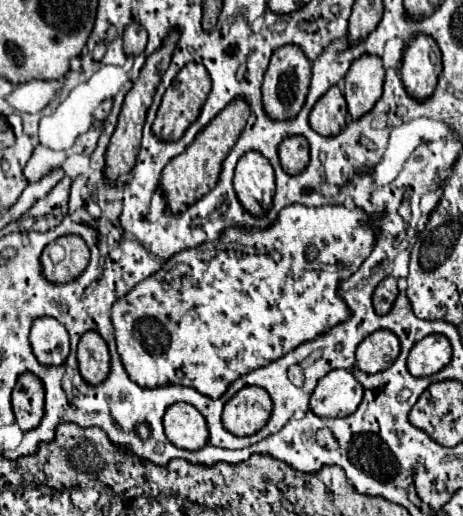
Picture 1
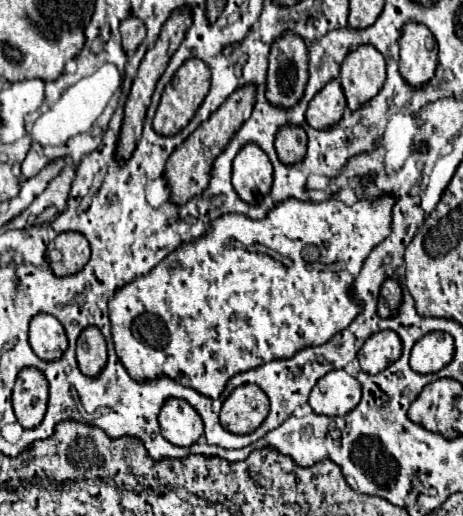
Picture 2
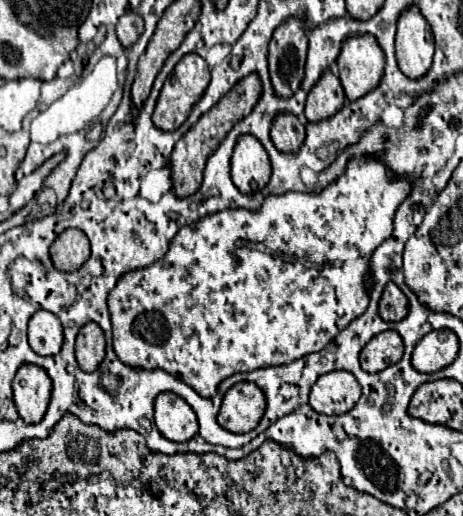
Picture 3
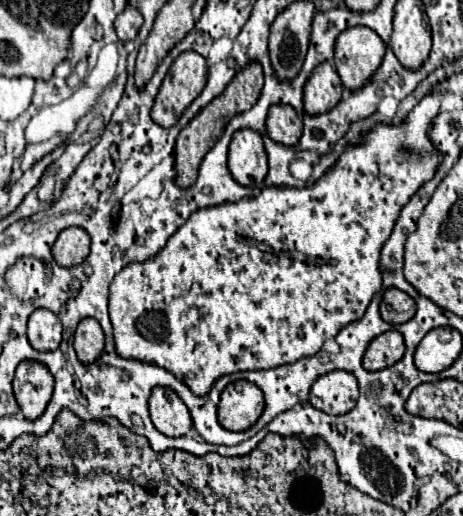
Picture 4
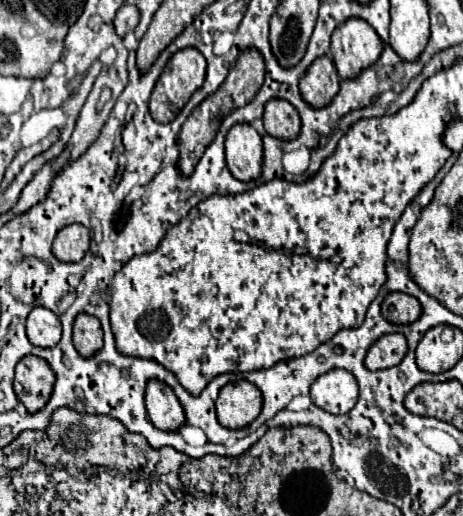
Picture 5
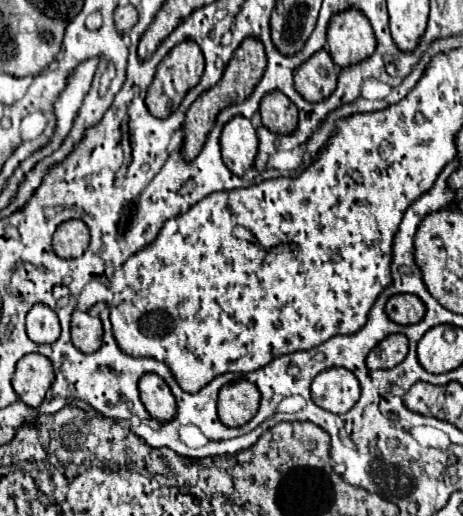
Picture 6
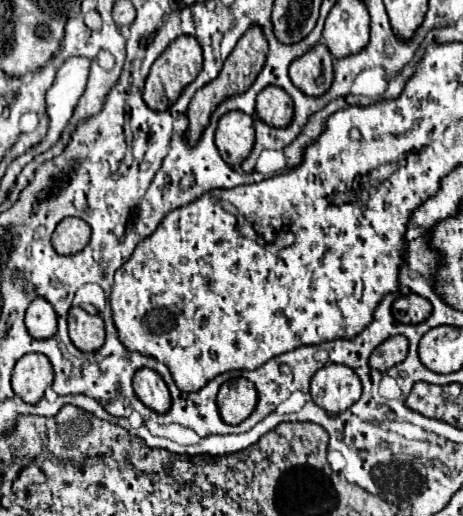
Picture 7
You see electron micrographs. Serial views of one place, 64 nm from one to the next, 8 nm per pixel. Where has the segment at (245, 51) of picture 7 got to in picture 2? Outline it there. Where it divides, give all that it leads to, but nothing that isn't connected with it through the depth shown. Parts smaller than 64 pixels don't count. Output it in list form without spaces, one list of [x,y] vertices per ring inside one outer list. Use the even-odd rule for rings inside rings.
[[[240,88],[236,90],[204,124],[200,124],[200,128],[196,128],[196,132],[192,132],[192,136],[188,136],[188,140],[176,148],[176,152],[168,158],[166,162],[166,170],[164,170],[164,178],[168,182],[170,188],[170,198],[176,206],[184,206],[190,198],[200,196],[208,184],[210,184],[210,174],[214,168],[214,160],[224,152],[224,148],[228,146],[228,142],[232,140],[232,136],[240,130],[240,126],[250,118],[252,106],[254,106],[254,88]]]

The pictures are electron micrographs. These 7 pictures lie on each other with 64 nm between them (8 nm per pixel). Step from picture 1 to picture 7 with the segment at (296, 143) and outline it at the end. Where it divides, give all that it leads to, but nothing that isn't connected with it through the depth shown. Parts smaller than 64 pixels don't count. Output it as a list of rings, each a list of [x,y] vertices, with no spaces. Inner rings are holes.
[[[268,86],[256,98],[256,112],[264,124],[284,128],[294,116],[294,104],[282,88]]]

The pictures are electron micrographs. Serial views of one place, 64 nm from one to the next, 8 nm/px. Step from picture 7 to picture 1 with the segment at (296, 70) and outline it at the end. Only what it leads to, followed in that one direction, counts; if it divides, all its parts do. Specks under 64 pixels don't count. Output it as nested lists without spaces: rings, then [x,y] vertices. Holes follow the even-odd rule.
[[[332,86],[312,108],[310,126],[322,136],[336,136],[346,128],[346,100],[336,86]]]

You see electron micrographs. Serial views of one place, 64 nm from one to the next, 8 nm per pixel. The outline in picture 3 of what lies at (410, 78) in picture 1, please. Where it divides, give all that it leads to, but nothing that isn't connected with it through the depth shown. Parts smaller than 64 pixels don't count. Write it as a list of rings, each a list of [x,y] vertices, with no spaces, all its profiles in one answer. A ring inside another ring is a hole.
[[[416,8],[404,12],[398,20],[396,58],[398,68],[412,80],[422,78],[432,68],[434,36]]]

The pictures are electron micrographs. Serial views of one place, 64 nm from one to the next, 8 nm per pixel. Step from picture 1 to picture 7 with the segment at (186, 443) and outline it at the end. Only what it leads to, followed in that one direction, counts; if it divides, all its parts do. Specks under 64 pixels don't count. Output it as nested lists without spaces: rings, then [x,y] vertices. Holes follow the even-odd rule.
[[[142,368],[136,372],[134,392],[150,410],[154,410],[158,414],[166,414],[172,406],[170,392],[168,392],[168,386],[164,384],[162,376],[148,368]]]

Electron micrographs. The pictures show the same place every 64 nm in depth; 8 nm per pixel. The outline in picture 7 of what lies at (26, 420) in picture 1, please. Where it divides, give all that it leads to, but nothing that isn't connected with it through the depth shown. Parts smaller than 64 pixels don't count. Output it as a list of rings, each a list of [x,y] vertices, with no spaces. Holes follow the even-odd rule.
[[[26,354],[16,362],[12,374],[14,392],[28,404],[36,404],[52,384],[52,364],[44,354]]]

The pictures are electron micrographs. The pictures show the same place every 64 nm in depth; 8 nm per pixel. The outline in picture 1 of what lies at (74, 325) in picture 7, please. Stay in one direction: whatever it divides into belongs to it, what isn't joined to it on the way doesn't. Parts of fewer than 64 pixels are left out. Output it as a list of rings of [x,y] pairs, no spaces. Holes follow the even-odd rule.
[[[90,330],[80,338],[78,366],[80,366],[82,378],[92,386],[98,386],[108,378],[108,374],[110,374],[110,352],[108,352],[108,346],[98,332]]]

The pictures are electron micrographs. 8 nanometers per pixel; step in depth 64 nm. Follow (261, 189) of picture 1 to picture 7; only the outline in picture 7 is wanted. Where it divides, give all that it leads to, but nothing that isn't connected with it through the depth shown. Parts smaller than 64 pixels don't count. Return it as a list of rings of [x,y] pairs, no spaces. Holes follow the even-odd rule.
[[[228,112],[222,116],[216,130],[216,146],[220,150],[222,160],[240,170],[242,162],[250,156],[254,148],[254,122],[244,112]]]

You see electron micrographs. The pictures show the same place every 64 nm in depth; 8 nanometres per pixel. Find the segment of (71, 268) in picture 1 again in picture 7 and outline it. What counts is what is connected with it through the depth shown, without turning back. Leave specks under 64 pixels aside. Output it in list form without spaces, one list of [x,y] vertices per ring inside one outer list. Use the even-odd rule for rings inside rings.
[[[64,218],[52,236],[52,246],[58,254],[70,256],[84,250],[90,240],[90,226],[82,218]]]

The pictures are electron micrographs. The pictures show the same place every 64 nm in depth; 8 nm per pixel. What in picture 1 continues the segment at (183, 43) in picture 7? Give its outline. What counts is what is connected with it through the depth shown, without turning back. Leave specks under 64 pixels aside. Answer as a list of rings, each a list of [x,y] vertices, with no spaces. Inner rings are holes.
[[[186,64],[178,76],[174,78],[172,86],[166,90],[162,104],[158,108],[156,120],[152,124],[152,132],[162,142],[176,142],[184,136],[184,132],[190,128],[190,124],[200,116],[200,110],[210,94],[210,76],[202,64]]]

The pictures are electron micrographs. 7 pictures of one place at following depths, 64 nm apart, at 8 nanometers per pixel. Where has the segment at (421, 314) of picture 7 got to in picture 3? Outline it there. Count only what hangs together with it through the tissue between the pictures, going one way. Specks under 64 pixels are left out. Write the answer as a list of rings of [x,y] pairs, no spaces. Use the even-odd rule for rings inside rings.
[[[394,282],[386,284],[382,298],[380,298],[380,304],[378,304],[378,312],[386,322],[398,322],[406,316],[408,300]]]

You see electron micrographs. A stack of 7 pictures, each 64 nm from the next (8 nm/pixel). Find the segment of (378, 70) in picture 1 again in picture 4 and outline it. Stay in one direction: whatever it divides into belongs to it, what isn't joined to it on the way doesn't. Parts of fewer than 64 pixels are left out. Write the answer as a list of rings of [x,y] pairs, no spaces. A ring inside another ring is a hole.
[[[348,28],[336,40],[334,62],[344,88],[348,92],[360,90],[372,80],[374,72],[384,60],[386,46],[370,28]]]

